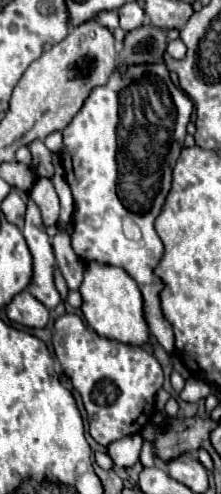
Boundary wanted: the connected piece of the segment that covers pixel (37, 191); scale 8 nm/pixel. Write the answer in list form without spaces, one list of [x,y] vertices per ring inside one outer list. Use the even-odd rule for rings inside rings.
[[[38,178],[30,190],[30,198],[38,204],[44,226],[54,226],[58,222],[60,206],[58,206],[58,194],[56,194],[52,182],[46,178]]]

